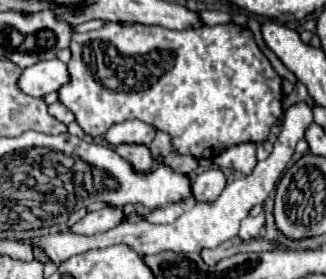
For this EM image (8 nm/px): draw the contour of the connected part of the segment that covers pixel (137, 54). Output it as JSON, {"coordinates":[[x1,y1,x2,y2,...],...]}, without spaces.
{"coordinates":[[106,23,98,31,74,31,70,51,70,81,58,91,60,101,76,115,76,123,84,133,92,137,104,135,118,119,142,119,170,133,178,153,212,159,228,147,266,141,270,127,282,115,280,75,258,49,252,33,240,25,204,25,200,29,170,31,158,25,122,27]]}

